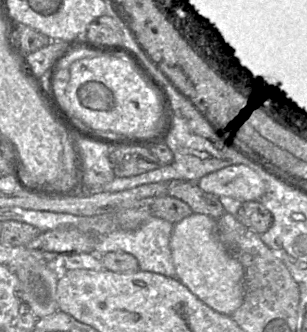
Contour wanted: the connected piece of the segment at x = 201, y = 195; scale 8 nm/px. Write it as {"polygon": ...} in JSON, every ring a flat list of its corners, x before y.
{"polygon":[[171,180,167,183,168,196,184,201,194,213,210,216,217,220,228,212,225,198,207,193,199,188,197,182]]}

